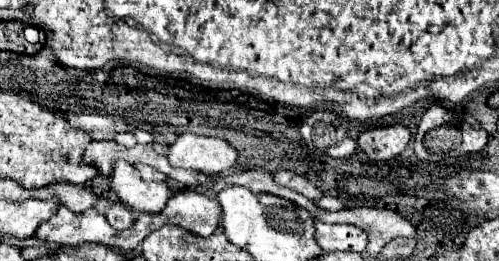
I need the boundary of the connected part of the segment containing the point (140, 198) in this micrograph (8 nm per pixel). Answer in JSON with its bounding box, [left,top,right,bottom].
[110,161,172,211]

